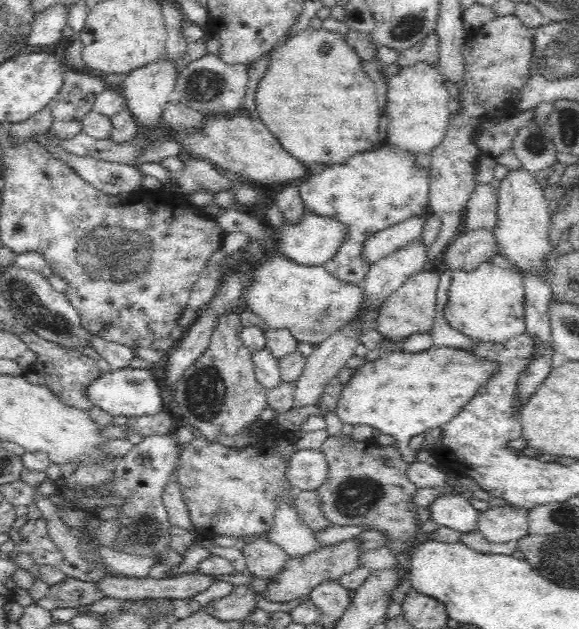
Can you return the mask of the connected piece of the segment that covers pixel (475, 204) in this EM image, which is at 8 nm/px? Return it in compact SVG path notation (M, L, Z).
M477 183L471 192L463 213L462 230L477 230L486 228L494 230L496 227L498 209L498 191L490 184Z

